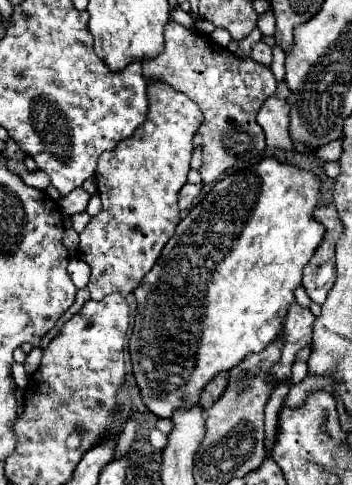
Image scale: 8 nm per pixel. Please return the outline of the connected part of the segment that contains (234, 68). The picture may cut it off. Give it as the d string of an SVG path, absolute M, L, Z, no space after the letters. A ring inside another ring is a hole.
M175 20L165 26L165 50L155 58L143 62L145 78L163 78L181 92L191 94L201 106L205 118L197 130L201 136L203 182L219 180L231 168L245 168L255 164L265 150L265 134L257 124L257 112L265 98L275 94L277 80L269 66L251 58L241 58L213 42L213 38L189 30Z

